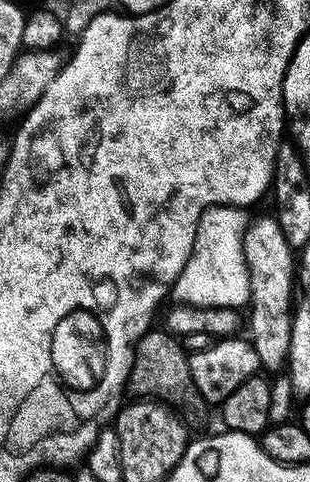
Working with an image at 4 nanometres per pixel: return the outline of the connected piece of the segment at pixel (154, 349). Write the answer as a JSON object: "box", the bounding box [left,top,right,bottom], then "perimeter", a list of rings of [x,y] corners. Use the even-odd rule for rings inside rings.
{"box":[128,329,208,425],"perimeter":[[[151,329],[134,348],[133,369],[129,374],[128,392],[137,399],[160,401],[175,410],[188,424],[199,425],[206,421],[208,404],[195,387],[188,353],[182,342],[166,330]]]}

